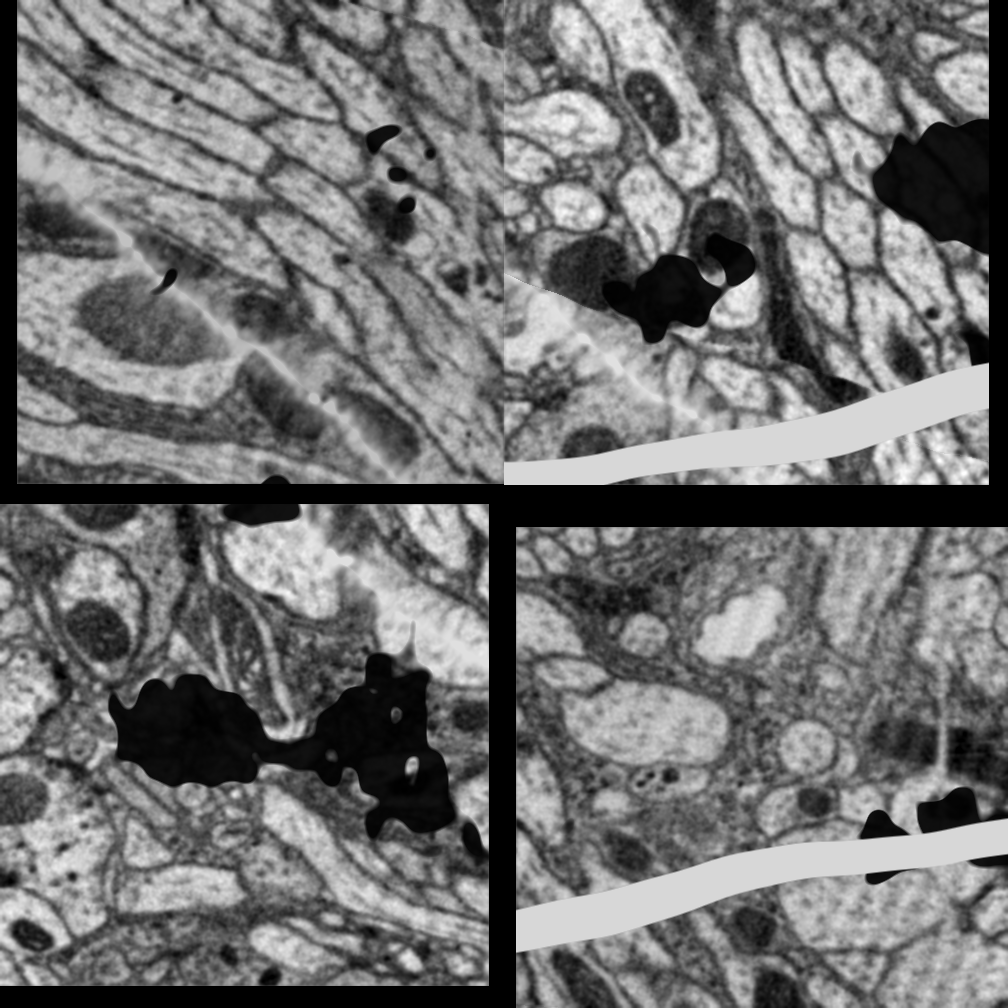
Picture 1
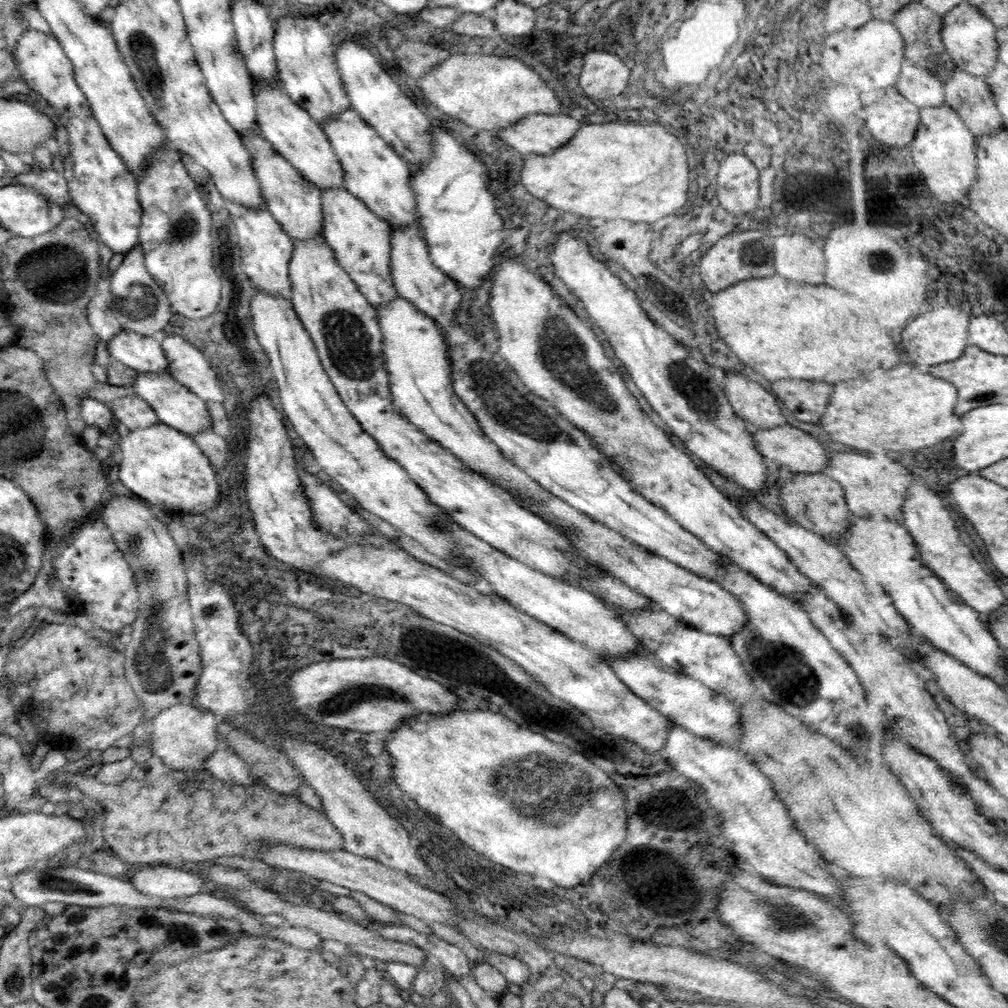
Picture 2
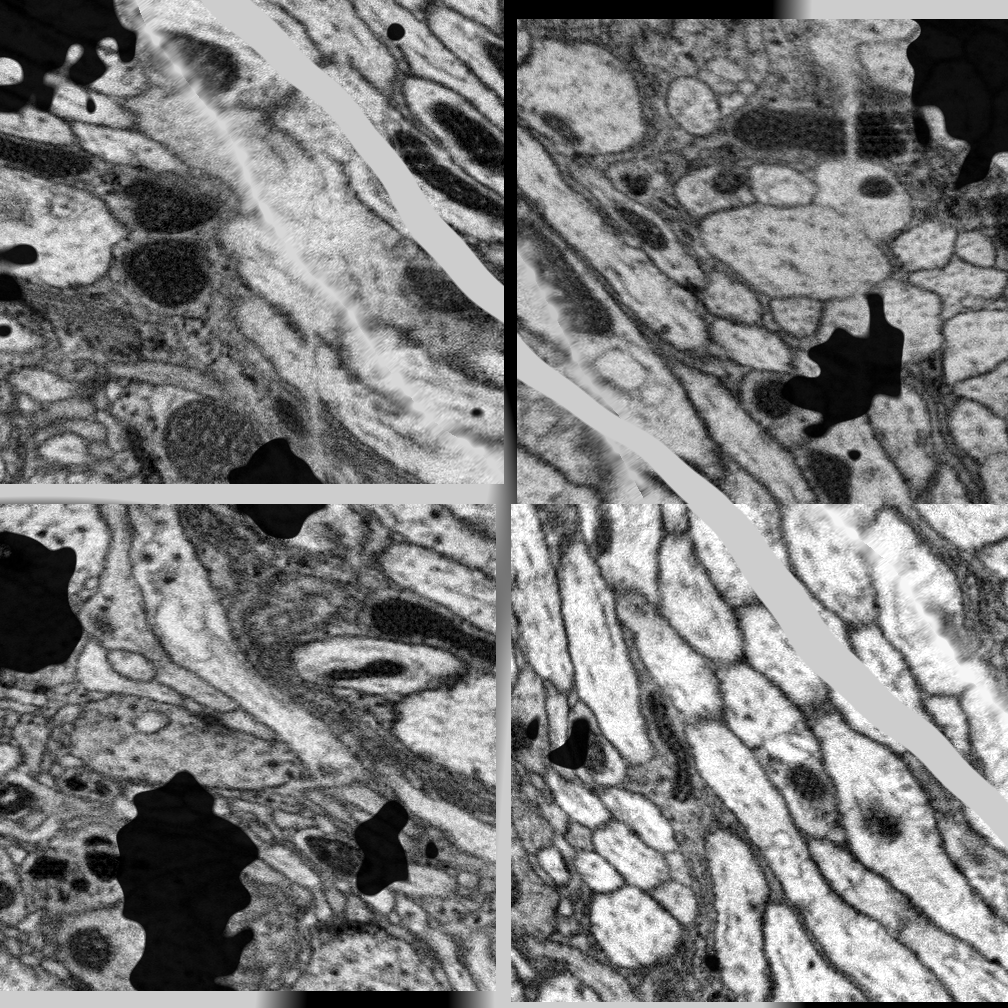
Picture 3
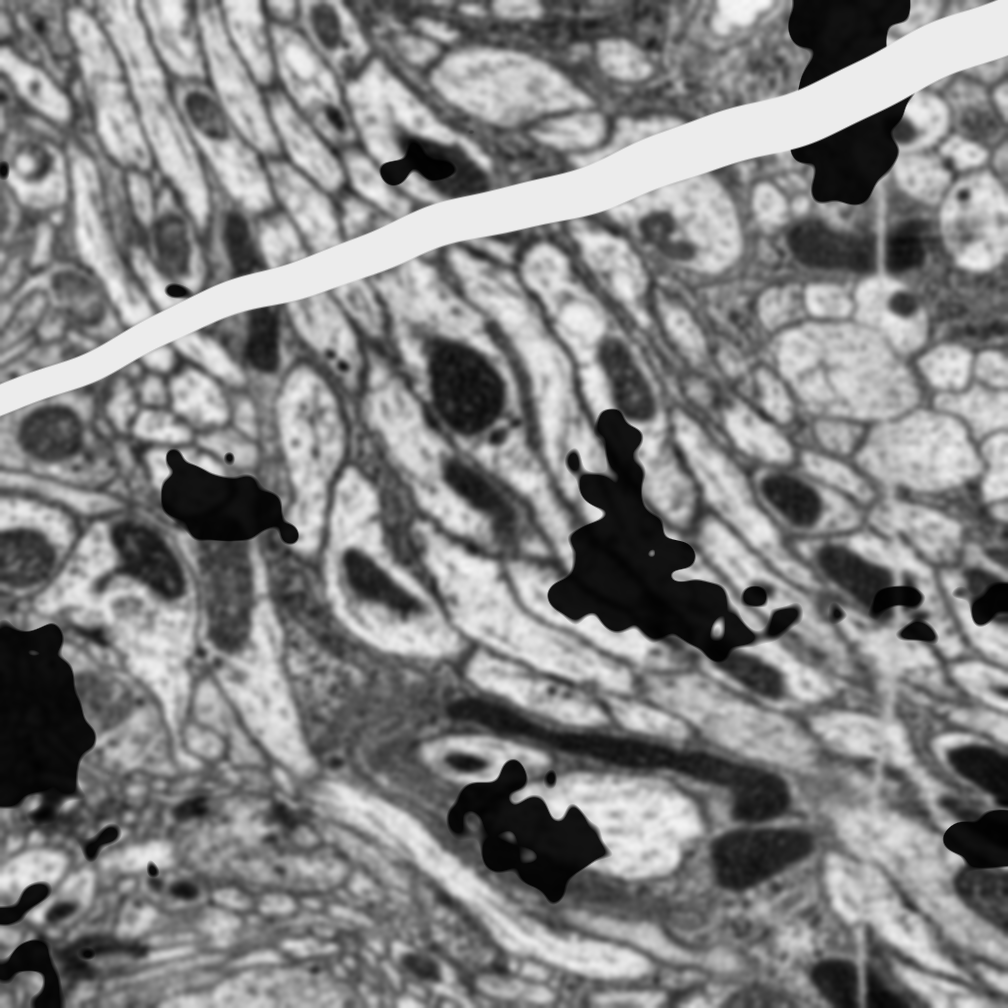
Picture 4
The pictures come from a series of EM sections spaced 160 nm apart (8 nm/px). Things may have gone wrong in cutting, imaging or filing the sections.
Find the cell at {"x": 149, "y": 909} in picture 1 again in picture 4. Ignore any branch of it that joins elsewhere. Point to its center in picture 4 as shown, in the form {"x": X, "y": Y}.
{"x": 23, "y": 881}

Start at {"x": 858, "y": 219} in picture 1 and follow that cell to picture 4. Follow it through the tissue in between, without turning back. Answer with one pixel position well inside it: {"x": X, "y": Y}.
{"x": 243, "y": 102}

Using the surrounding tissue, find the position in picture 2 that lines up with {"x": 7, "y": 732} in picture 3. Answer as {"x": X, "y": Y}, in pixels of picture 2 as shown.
{"x": 42, "y": 804}

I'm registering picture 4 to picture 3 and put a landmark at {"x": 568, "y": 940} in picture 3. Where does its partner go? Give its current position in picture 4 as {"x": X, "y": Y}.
{"x": 131, "y": 498}

